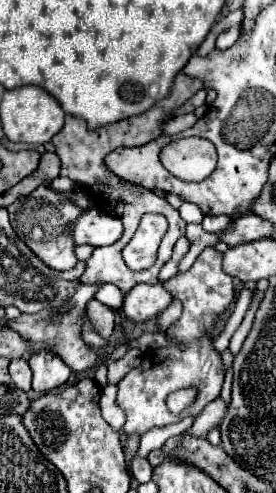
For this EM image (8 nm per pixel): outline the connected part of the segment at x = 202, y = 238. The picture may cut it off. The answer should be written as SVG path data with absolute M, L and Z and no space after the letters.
M230 222L224 230L220 230L220 232L216 232L216 234L208 234L208 232L204 232L204 228L202 228L200 224L188 224L188 228L186 228L186 238L190 240L190 252L182 258L180 270L188 270L188 268L192 266L192 262L198 258L198 254L200 254L206 246L218 244L218 242L222 240L224 232L230 230L230 228L232 228L232 222Z

